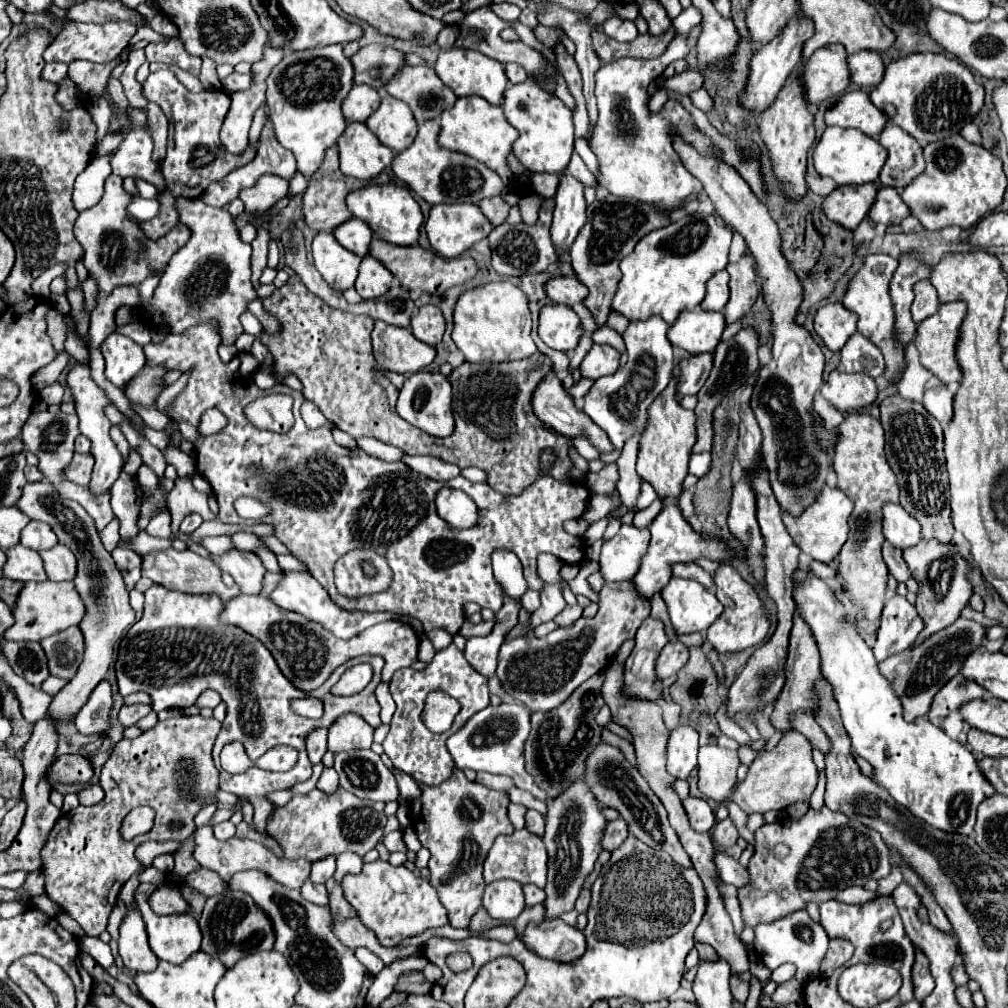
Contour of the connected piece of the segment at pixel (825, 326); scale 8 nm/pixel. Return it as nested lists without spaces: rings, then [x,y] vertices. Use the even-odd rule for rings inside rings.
[[[832,303],[818,309],[814,317],[814,329],[830,351],[840,351],[858,331],[856,321],[856,313],[844,309],[842,303]]]

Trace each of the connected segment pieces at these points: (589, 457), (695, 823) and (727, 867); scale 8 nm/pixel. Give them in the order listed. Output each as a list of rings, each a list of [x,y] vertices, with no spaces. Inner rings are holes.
[[[574,439],[574,443],[576,443],[576,449],[578,449],[578,453],[586,459],[586,461],[594,461],[594,459],[598,459],[600,457],[600,453],[598,453],[598,449],[594,447],[594,445],[590,445],[586,439]]]
[[[686,797],[682,801],[682,805],[684,805],[686,813],[688,813],[688,821],[690,821],[692,829],[696,829],[700,833],[706,833],[706,831],[710,831],[716,825],[714,811],[712,811],[712,807],[704,799]]]
[[[716,851],[714,861],[722,879],[728,885],[734,885],[736,889],[740,889],[740,885],[748,885],[748,867],[742,867],[738,861],[730,859],[724,851]]]

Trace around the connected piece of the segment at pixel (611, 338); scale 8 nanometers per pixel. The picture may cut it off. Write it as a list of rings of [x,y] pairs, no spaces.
[[[606,323],[592,333],[592,340],[596,344],[612,345],[612,347],[618,349],[620,353],[626,351],[626,349],[624,349],[624,341],[622,341],[622,337],[618,335],[618,331],[614,331],[612,327],[608,327]]]

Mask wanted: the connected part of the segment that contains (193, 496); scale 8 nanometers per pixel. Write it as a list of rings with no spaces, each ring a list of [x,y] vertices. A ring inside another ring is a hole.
[[[176,477],[174,489],[168,493],[168,507],[172,515],[172,534],[176,538],[182,519],[188,513],[202,515],[204,521],[216,519],[216,515],[208,509],[208,495],[194,489],[190,477]]]

